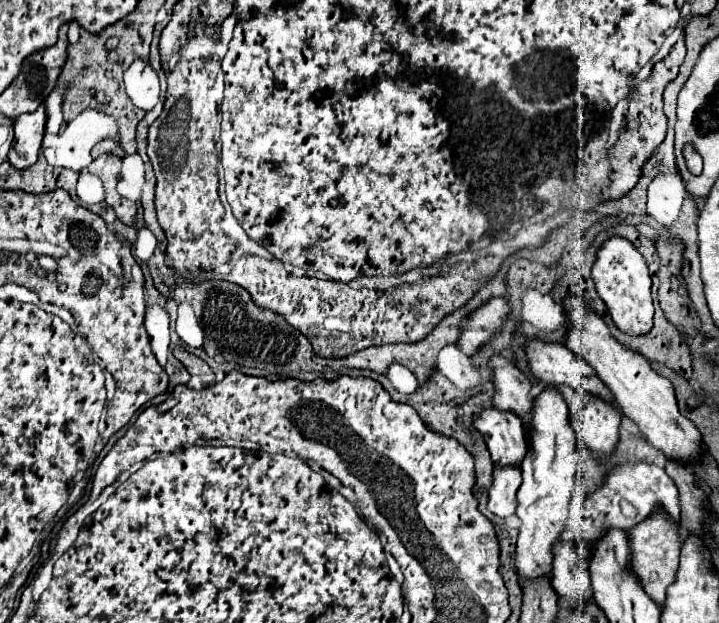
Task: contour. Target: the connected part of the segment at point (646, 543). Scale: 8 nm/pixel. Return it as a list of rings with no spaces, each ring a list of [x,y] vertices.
[[[659,509],[657,513],[651,513],[645,521],[635,525],[629,533],[631,533],[631,549],[635,549],[635,573],[639,573],[643,587],[647,589],[647,593],[651,593],[651,599],[663,605],[665,591],[675,579],[679,565],[679,549],[681,549],[679,525],[669,517],[667,511]]]

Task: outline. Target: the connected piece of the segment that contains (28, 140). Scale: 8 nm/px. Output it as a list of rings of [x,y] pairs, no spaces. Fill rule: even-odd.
[[[41,103],[37,111],[23,113],[13,121],[15,145],[7,157],[11,165],[15,165],[17,169],[25,169],[37,161],[45,135],[45,121],[47,121],[45,103]]]

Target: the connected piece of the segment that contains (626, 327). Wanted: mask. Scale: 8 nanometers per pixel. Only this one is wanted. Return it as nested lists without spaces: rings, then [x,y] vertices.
[[[609,237],[599,249],[591,269],[599,297],[605,301],[615,325],[629,335],[647,333],[653,325],[653,301],[651,301],[651,277],[647,263],[637,247],[625,237]]]

